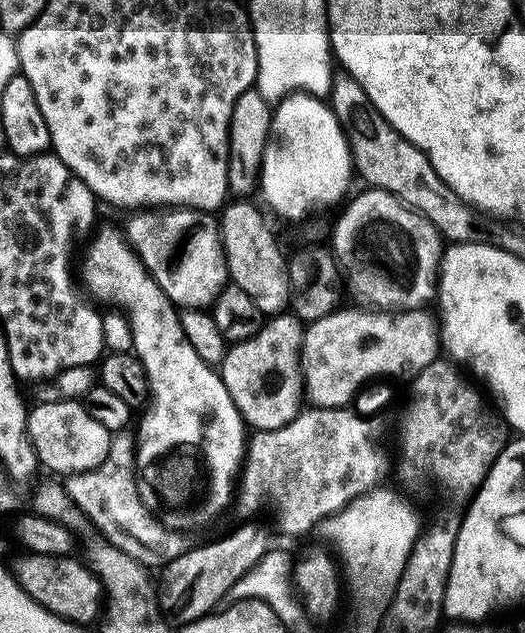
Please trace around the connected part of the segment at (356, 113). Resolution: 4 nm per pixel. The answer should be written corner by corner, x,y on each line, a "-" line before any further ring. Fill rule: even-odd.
339,73
331,80
331,90
329,92
329,106
337,117
337,121
343,127
343,136
351,147
351,161
354,170
364,179
368,188
376,191
388,191
390,195
395,195
402,203
412,207
414,211
419,211
439,230
448,244
474,243
475,218
477,212
474,207
457,197
445,181
433,169
429,157
415,143
410,143
373,105
369,93
357,85
353,76
346,73

